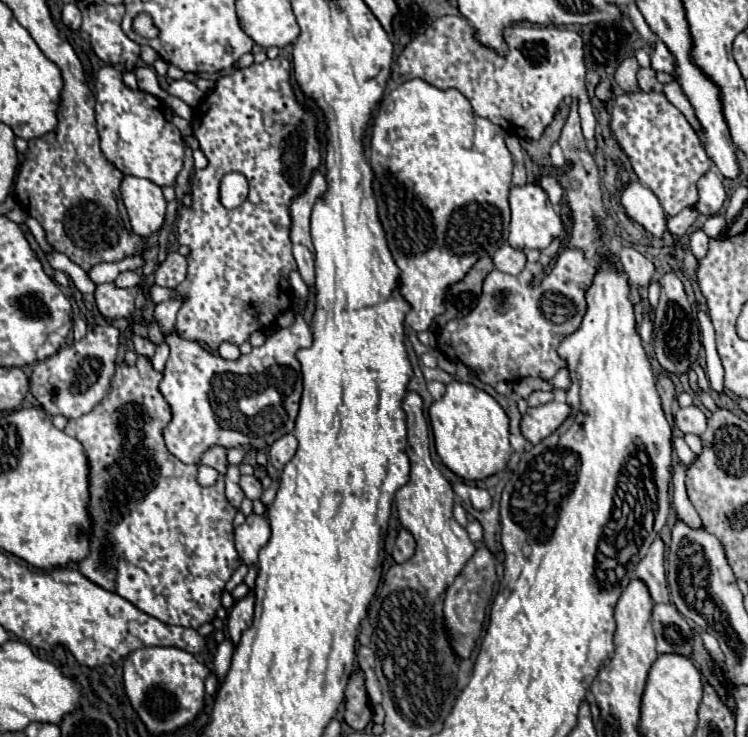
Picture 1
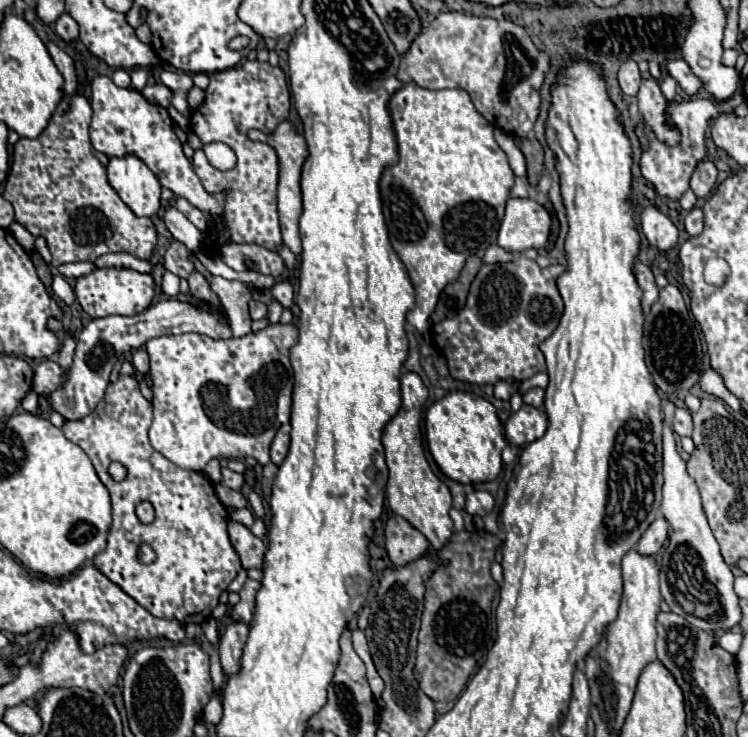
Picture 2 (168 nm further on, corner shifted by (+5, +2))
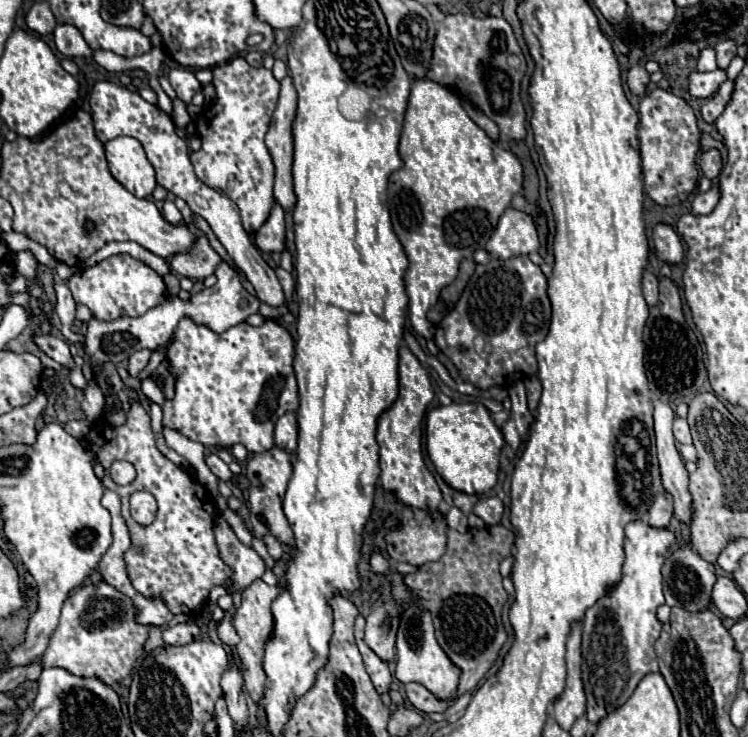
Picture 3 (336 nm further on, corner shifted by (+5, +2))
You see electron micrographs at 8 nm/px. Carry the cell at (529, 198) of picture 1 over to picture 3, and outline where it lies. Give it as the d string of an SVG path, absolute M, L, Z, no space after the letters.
M513 207L505 209L501 215L495 233L485 245L489 257L497 259L511 259L517 255L529 255L539 249L537 229L531 215L517 211Z

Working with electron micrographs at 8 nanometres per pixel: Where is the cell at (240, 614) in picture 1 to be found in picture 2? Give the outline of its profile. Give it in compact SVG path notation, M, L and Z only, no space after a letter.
M233 621L219 641L219 655L223 671L237 673L237 657L241 657L241 649L245 645L245 633L249 633L249 627L241 621Z

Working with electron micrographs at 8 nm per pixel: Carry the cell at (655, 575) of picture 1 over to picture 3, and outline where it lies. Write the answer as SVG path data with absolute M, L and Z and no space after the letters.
M663 491L655 497L655 501L649 509L649 523L657 525L657 527L661 527L661 525L667 527L671 517L673 517L673 497L667 491Z

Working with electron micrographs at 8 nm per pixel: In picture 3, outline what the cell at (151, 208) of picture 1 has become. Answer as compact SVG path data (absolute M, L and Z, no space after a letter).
M115 137L105 143L105 155L113 177L135 197L149 197L155 189L155 171L135 137Z

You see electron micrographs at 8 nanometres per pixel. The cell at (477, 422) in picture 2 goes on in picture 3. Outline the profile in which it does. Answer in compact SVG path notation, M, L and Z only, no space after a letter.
M451 403L447 407L435 407L427 415L425 439L435 471L449 487L467 495L483 495L493 489L499 473L499 453L505 439L481 403Z

